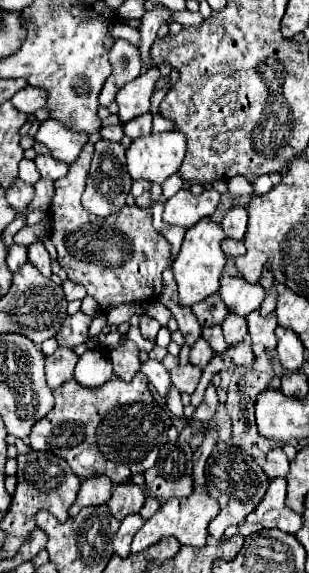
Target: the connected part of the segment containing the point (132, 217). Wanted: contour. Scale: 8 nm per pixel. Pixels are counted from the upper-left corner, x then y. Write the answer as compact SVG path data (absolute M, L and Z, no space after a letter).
M84 145L80 159L70 165L64 179L54 181L54 199L48 209L52 231L50 239L58 251L58 263L68 279L84 285L88 295L96 299L102 311L110 311L122 303L148 301L162 291L162 271L170 265L172 245L152 227L152 211L138 205L124 205L118 213L98 217L84 211L80 197L86 187L94 145Z

